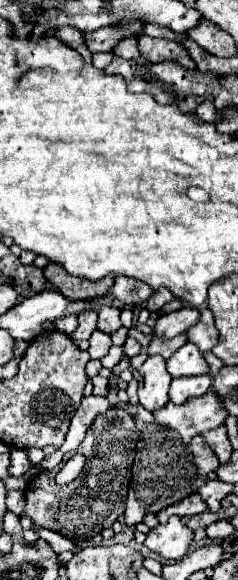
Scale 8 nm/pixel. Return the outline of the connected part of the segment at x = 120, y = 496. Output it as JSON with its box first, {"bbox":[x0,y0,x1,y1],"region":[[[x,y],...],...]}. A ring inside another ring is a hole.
{"bbox":[24,407,138,541],"region":[[[110,407],[106,413],[98,415],[76,449],[76,453],[86,457],[86,465],[78,479],[68,485],[58,485],[54,479],[58,467],[52,471],[40,471],[28,483],[24,515],[28,515],[36,525],[56,531],[72,541],[92,539],[102,529],[112,527],[112,523],[124,513],[136,439],[138,429],[134,417],[124,407]]]}

